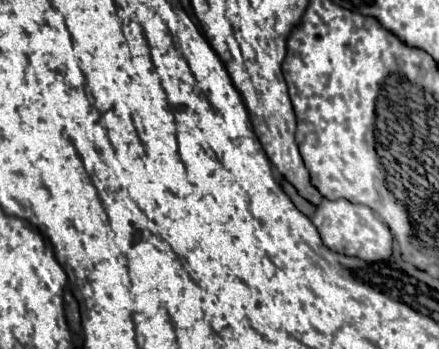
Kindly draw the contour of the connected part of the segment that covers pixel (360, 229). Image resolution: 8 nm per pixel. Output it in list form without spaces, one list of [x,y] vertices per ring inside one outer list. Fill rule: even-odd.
[[[323,199],[321,205],[317,207],[315,215],[311,217],[311,221],[317,227],[325,247],[329,247],[335,253],[343,253],[343,255],[349,255],[349,257],[359,257],[359,259],[369,261],[369,263],[387,261],[391,257],[391,243],[393,243],[391,231],[365,205],[355,205],[347,199],[337,199],[337,201]]]

